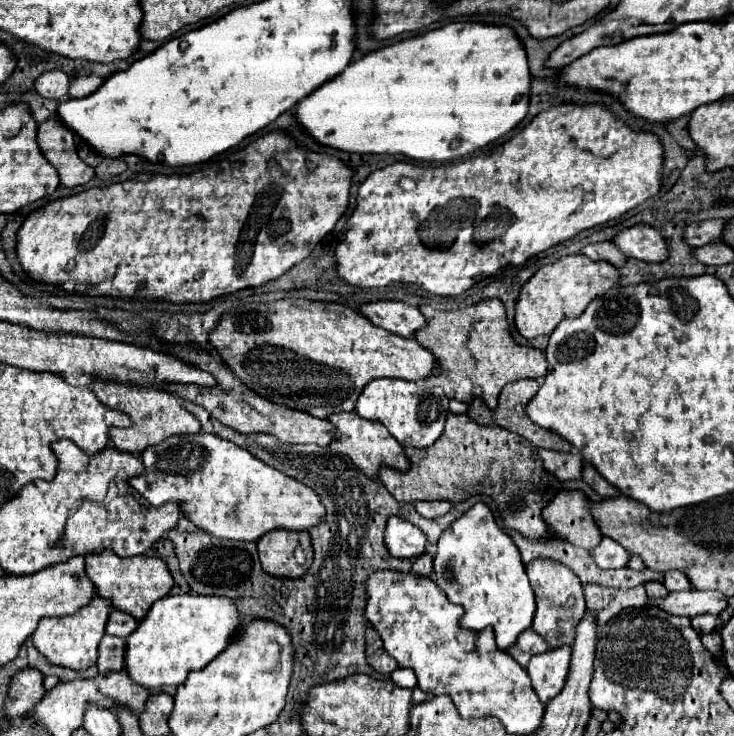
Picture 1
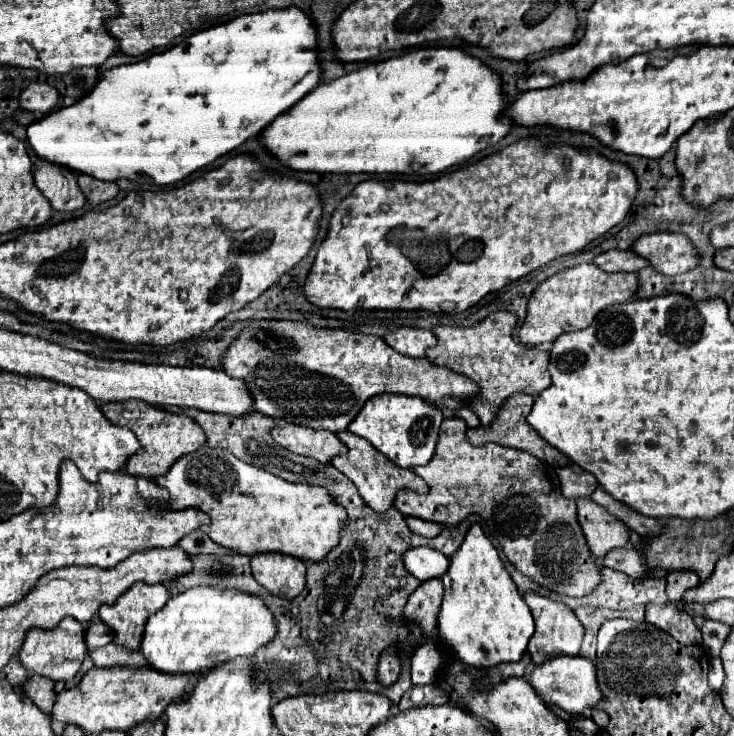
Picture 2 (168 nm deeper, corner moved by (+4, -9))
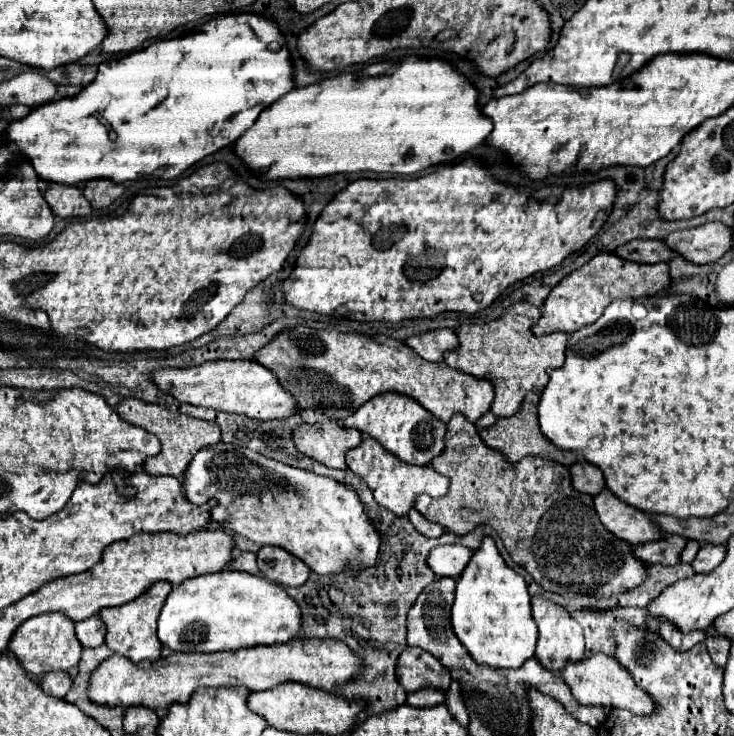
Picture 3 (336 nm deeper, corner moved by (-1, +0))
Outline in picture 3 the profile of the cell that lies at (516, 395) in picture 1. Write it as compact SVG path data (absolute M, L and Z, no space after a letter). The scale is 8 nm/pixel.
M527 394L525 396L525 402L523 402L523 406L521 406L521 410L517 412L517 414L513 414L513 416L509 416L509 418L499 418L493 426L489 426L489 428L483 428L481 432L479 432L479 436L483 438L483 442L489 446L489 448L493 448L493 450L497 450L497 452L501 452L505 458L507 458L507 462L519 462L521 458L525 458L525 456L541 456L541 458L549 458L549 460L555 460L555 462L563 462L563 460L567 460L563 466L571 466L571 464L575 464L575 452L563 452L563 450L559 450L559 448L555 448L543 434L541 434L541 428L539 428L539 422L537 422L537 404L539 404L539 394Z

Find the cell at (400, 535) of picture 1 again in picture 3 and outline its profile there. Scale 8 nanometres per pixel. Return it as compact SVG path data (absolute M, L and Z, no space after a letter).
M445 544L433 548L427 562L437 576L447 576L457 580L465 570L465 566L469 564L471 556L473 556L471 548L465 548L461 544Z

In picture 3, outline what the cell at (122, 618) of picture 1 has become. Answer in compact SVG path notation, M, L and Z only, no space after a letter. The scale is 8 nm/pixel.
M95 614L87 620L75 622L75 636L83 648L97 648L105 642L105 624Z

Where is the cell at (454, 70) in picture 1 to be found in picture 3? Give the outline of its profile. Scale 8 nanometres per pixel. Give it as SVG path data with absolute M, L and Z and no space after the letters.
M405 58L391 74L369 76L365 80L353 74L339 74L323 82L293 88L273 106L261 112L253 128L245 130L235 142L235 154L245 166L263 180L297 180L321 178L349 172L391 172L415 174L429 166L451 162L483 144L493 124L477 106L477 90L451 64L441 58Z

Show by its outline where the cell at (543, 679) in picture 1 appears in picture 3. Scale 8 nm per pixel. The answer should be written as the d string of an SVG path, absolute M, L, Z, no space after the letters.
M595 654L587 660L565 666L565 670L561 670L561 678L571 686L575 700L583 702L583 704L589 704L589 706L623 708L623 710L629 710L637 716L641 716L641 714L649 716L655 710L653 706L657 706L655 698L649 696L645 690L641 690L633 682L631 674L617 662L617 658L609 658L605 654Z

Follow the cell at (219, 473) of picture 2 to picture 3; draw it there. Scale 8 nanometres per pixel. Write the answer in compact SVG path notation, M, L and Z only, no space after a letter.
M219 442L217 446L195 454L193 462L189 464L185 472L183 484L185 484L185 494L193 504L205 504L207 500L205 496L211 496L217 500L217 506L211 510L211 518L221 528L227 528L229 532L233 530L261 546L277 544L279 548L303 560L317 574L323 574L323 576L339 574L347 568L351 572L357 572L361 568L373 566L377 560L379 546L381 546L379 532L369 520L357 492L333 478L281 464L277 460L265 458L239 444Z

